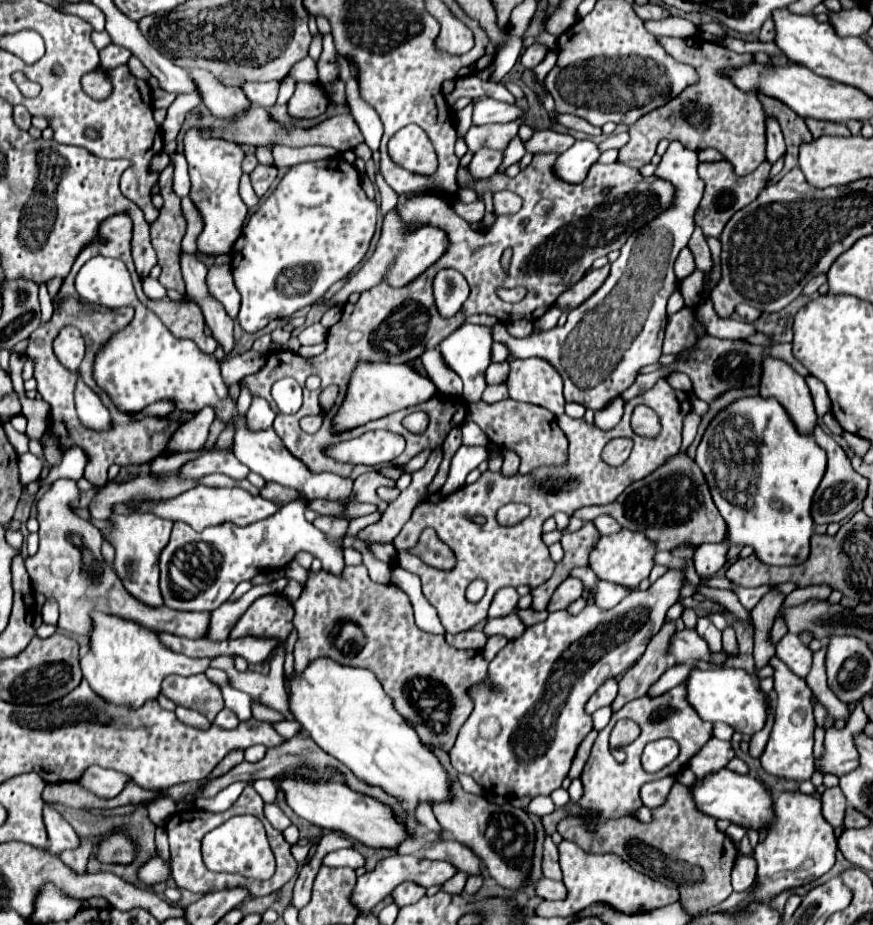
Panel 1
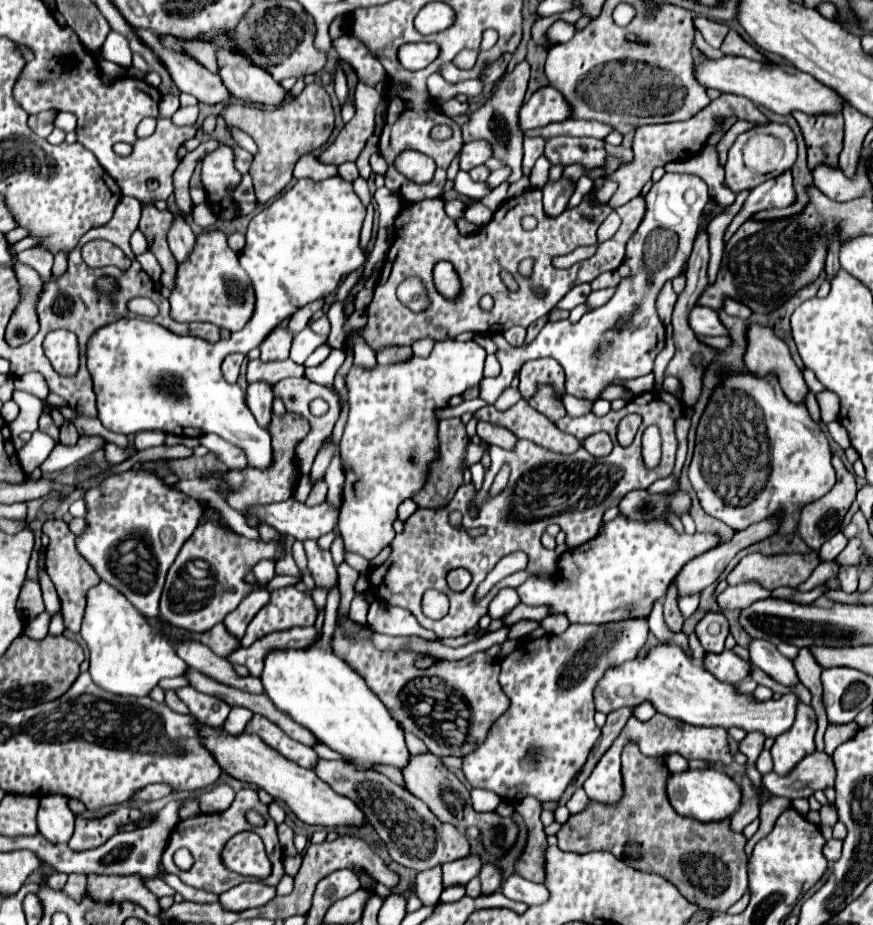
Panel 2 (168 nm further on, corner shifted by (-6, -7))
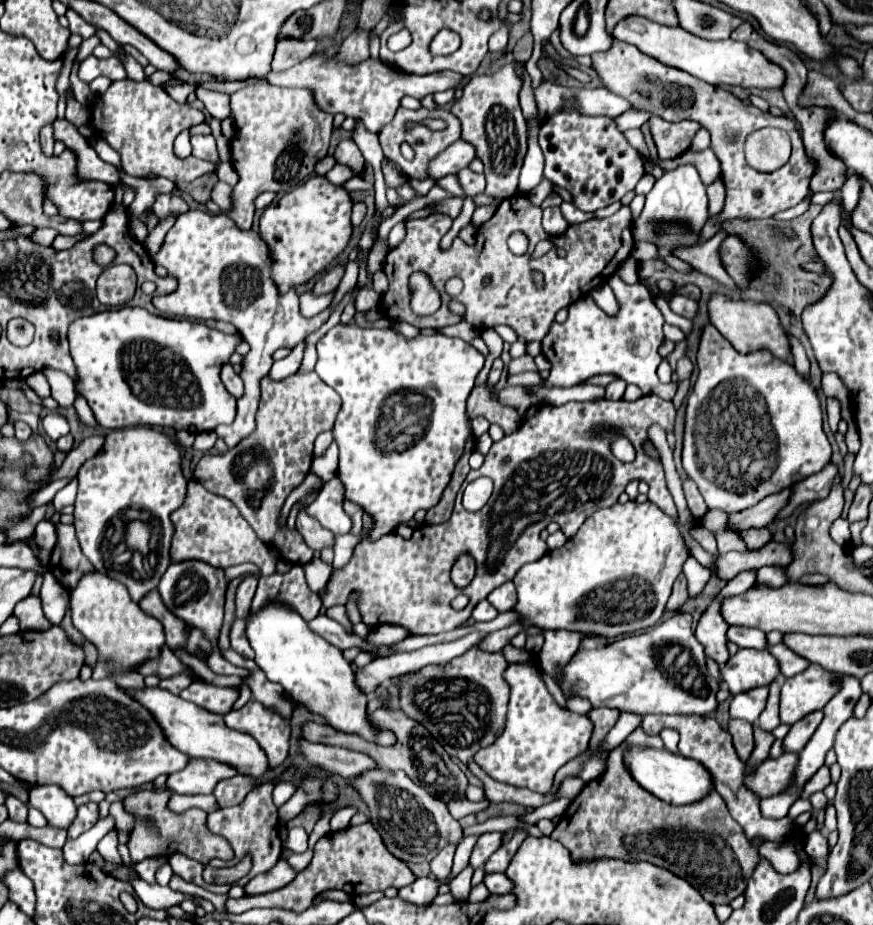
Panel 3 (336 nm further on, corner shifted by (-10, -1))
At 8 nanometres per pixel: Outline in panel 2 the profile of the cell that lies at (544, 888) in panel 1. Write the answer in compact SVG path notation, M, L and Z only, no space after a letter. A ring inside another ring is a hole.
M512 874L506 884L500 890L504 896L516 900L516 902L524 902L528 906L538 906L540 902L548 902L548 890L544 884L536 884L530 882L526 878L522 878L520 874Z

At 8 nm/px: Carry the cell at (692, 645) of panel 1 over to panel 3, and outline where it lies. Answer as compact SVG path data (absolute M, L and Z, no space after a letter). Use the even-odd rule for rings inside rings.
M740 650L722 668L722 678L732 694L740 694L758 686L768 686L780 674L778 660L770 652Z

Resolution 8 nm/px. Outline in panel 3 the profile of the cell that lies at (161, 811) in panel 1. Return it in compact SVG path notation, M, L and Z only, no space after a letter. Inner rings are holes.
M88 802L88 804L80 806L76 818L72 820L72 824L66 830L68 832L68 840L76 840L82 832L90 830L96 820L98 820L98 804L96 802Z

